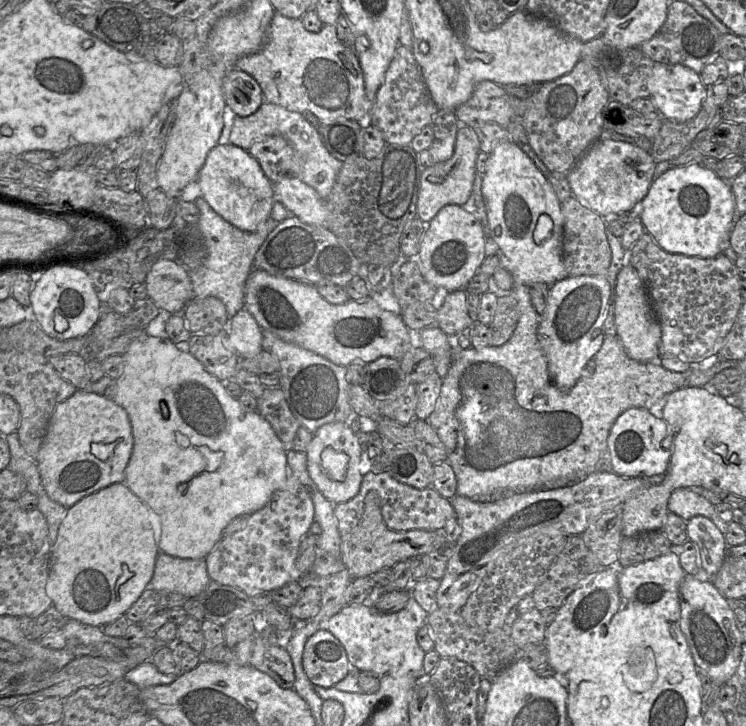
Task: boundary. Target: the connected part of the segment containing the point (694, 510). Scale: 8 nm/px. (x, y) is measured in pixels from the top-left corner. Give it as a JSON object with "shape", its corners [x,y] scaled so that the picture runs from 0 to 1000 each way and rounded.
{"shape":[[[910,672],[901,678],[895,690],[895,702],[918,718],[930,711],[944,711],[965,727],[975,723],[964,715],[957,694],[924,672]]]}

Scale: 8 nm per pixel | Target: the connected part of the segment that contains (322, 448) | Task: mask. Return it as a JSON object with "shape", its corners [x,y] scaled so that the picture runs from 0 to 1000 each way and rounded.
{"shape":[[[464,581],[436,584],[420,596],[410,623],[412,649],[425,675],[446,694],[465,691],[481,678],[487,657],[483,627],[477,601]]]}

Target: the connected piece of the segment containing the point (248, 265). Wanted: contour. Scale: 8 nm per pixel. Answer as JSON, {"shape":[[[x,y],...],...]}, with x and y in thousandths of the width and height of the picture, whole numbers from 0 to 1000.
{"shape":[[[272,271],[261,277],[268,299],[264,307],[277,340],[272,364],[255,376],[257,412],[286,408],[299,416],[307,441],[328,424],[328,391],[340,371],[340,357],[361,321],[375,307],[363,300],[339,320],[324,318],[292,296]]]}

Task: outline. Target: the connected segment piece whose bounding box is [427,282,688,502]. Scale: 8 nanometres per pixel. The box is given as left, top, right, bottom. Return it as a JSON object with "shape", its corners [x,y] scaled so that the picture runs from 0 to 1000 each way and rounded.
{"shape":[[[690,390],[686,402],[693,412],[696,424],[696,441],[685,466],[673,477],[651,477],[647,479],[629,478],[626,481],[614,481],[610,485],[607,497],[597,521],[592,523],[592,532],[583,563],[572,577],[574,583],[588,601],[599,621],[598,636],[606,643],[613,661],[613,682],[625,685],[641,691],[660,691],[672,686],[672,679],[680,675],[688,675],[690,679],[701,679],[710,675],[744,674],[772,665],[798,650],[798,642],[803,632],[812,629],[815,623],[815,601],[826,577],[843,562],[871,563],[890,544],[921,533],[922,510],[920,512],[901,512],[885,503],[882,499],[859,500],[846,494],[826,463],[811,461],[804,482],[798,489],[799,508],[792,519],[779,519],[773,528],[761,539],[755,539],[745,533],[739,525],[735,511],[732,490],[724,477],[721,467],[721,450],[724,437],[721,435],[709,405],[709,394],[702,390]]]}

